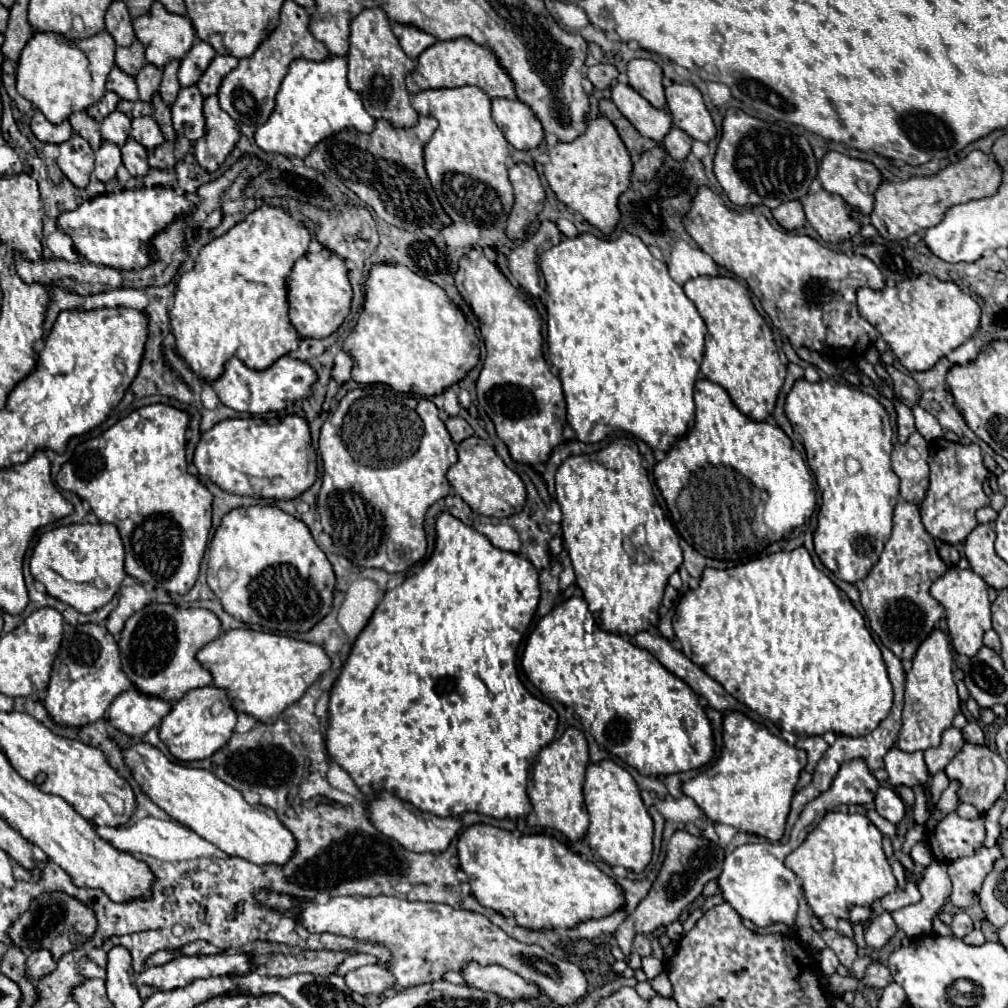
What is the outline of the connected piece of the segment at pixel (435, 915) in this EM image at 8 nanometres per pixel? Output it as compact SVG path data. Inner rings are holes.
M337 896L325 904L317 900L301 900L301 906L303 910L299 920L309 932L333 932L353 936L361 942L373 940L385 944L393 954L391 958L395 964L391 970L397 986L419 986L423 982L433 982L439 980L443 972L459 972L469 960L477 960L483 966L499 964L511 972L517 972L521 978L529 980L529 984L537 984L541 994L559 1006L573 1004L587 994L587 978L577 964L547 954L541 946L513 940L485 916L463 908L433 902L409 902L395 896ZM531 960L545 960L551 966L551 974L539 972Z

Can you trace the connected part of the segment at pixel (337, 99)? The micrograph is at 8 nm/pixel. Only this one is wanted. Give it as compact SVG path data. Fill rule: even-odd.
M327 56L321 62L297 58L289 64L269 120L255 130L255 142L265 152L305 158L319 140L343 128L357 128L359 132L375 128L375 118L365 112L361 96L347 84L347 60L343 56Z

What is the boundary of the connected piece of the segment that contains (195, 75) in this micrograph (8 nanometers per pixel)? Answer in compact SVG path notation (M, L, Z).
M197 40L193 44L193 48L185 54L185 58L181 60L181 68L179 68L179 82L183 86L189 86L189 84L195 84L201 74L205 72L205 68L209 66L209 62L213 60L215 56L215 50L209 42L203 42L203 40Z

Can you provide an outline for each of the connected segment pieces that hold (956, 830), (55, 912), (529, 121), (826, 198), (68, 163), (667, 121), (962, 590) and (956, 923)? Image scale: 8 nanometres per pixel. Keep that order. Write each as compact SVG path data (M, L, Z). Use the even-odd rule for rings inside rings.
M955 812L947 814L935 830L929 832L929 846L937 860L955 860L959 856L971 854L975 848L983 846L985 840L985 818L963 820Z
M45 892L37 898L33 898L29 910L25 910L11 926L7 936L11 938L11 944L23 952L35 952L35 950L49 950L55 960L59 960L63 954L71 952L75 944L85 942L97 928L95 912L81 904L81 900L63 894L63 892Z
M495 98L493 100L493 122L499 126L509 144L517 150L537 148L543 140L543 126L535 112L521 100Z
M819 190L817 194L807 194L803 200L803 210L809 224L819 232L825 242L843 242L853 238L861 222L857 214L841 196L833 196L831 192Z
M73 134L67 142L59 144L59 168L63 170L63 174L77 186L77 188L85 188L89 184L89 176L95 168L93 164L93 148L89 146L89 142L79 136Z
M615 84L611 90L611 100L643 136L655 142L661 142L673 126L673 116L669 110L653 108L629 84Z
M959 566L947 568L947 572L931 584L931 596L939 600L945 608L945 618L949 626L951 644L957 650L957 654L975 656L977 650L983 646L983 634L991 628L991 602L987 598L987 584L985 580L973 572L971 568L961 570Z
M961 910L961 912L953 914L953 922L951 922L949 928L951 928L953 936L963 938L963 936L967 936L973 930L973 920L965 914L965 910Z

